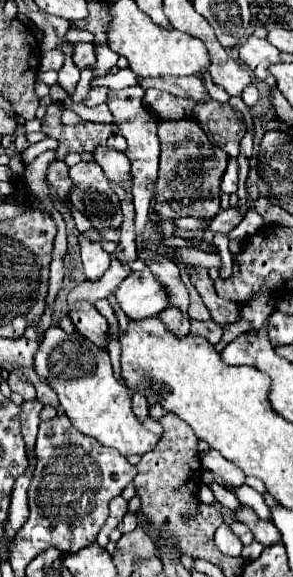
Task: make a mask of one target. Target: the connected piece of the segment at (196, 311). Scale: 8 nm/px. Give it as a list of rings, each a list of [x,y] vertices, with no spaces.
[[[181,271],[181,277],[183,277],[183,281],[185,281],[187,289],[189,289],[189,295],[191,295],[191,305],[189,305],[189,309],[187,309],[190,318],[198,321],[211,320],[210,312],[207,307],[205,307],[205,303],[201,301],[199,291],[195,291],[193,283],[189,281],[187,271]]]

